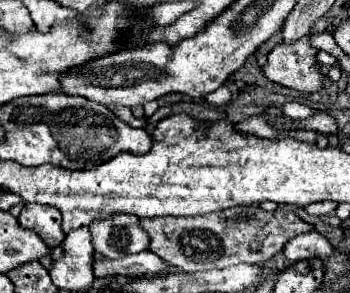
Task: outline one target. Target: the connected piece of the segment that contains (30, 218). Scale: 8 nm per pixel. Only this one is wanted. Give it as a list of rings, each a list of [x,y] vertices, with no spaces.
[[[24,204],[18,222],[24,228],[34,230],[38,236],[44,236],[44,242],[48,242],[50,246],[56,246],[64,240],[64,234],[60,230],[60,222],[62,222],[60,210],[54,206]]]

